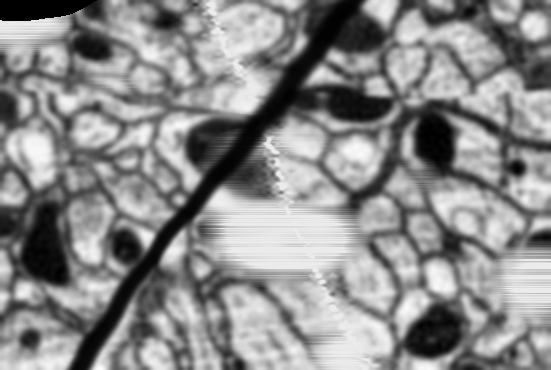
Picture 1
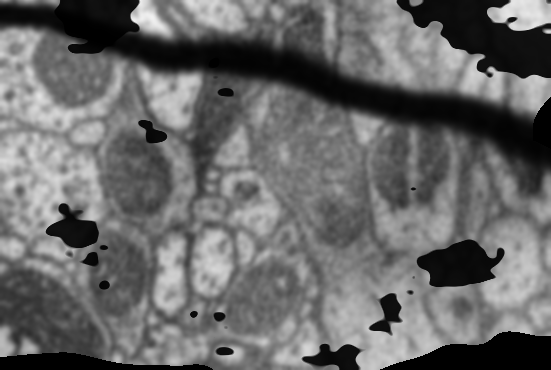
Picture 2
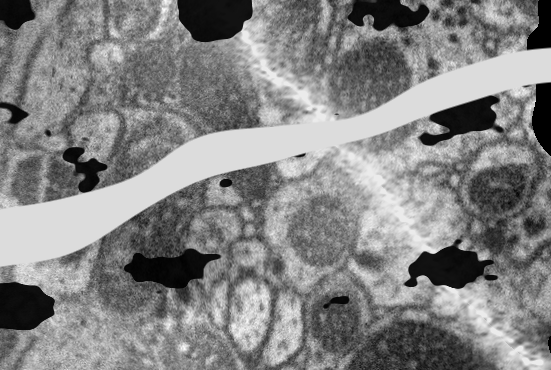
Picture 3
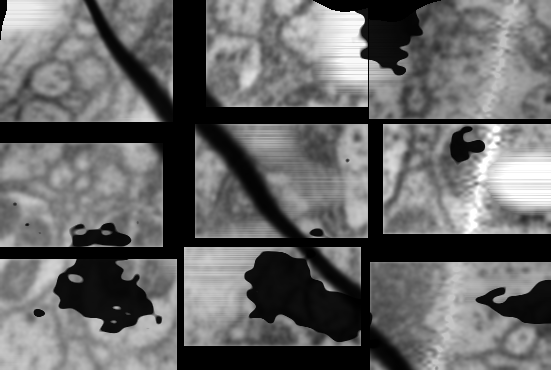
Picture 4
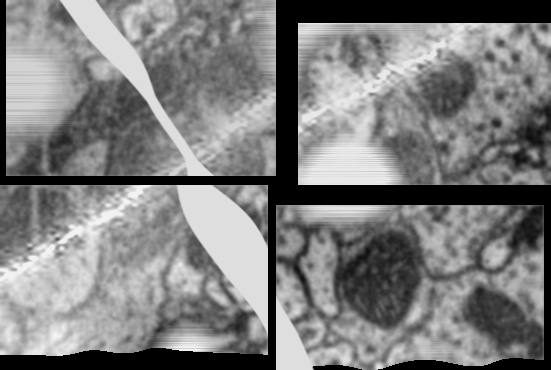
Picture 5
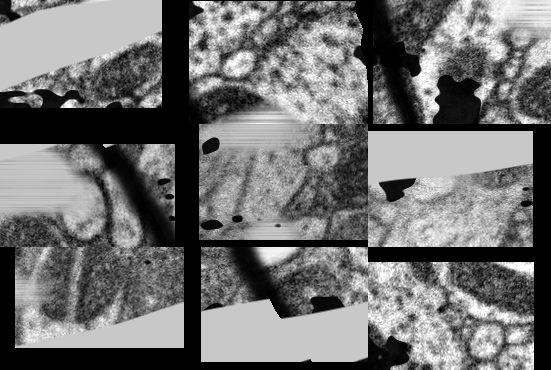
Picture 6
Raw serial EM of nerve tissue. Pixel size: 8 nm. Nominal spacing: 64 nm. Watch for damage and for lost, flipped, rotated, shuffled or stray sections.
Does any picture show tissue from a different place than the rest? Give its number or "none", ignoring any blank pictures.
1

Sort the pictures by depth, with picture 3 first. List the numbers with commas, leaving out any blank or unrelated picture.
3, 2, 6, 4, 5

